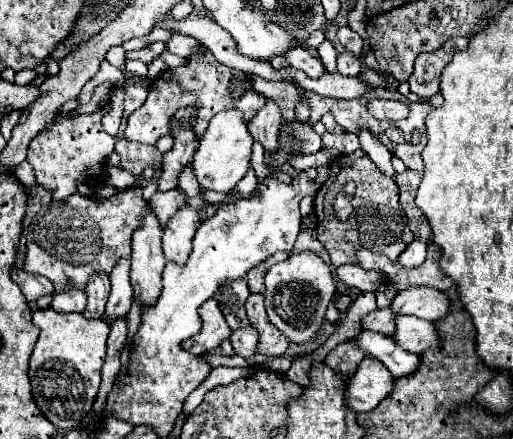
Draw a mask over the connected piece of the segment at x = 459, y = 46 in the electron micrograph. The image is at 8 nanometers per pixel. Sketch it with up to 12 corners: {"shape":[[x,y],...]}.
{"shape":[[467,38],[447,40],[431,54],[415,58],[409,78],[417,96],[439,94],[441,70],[455,52],[467,50]]}

